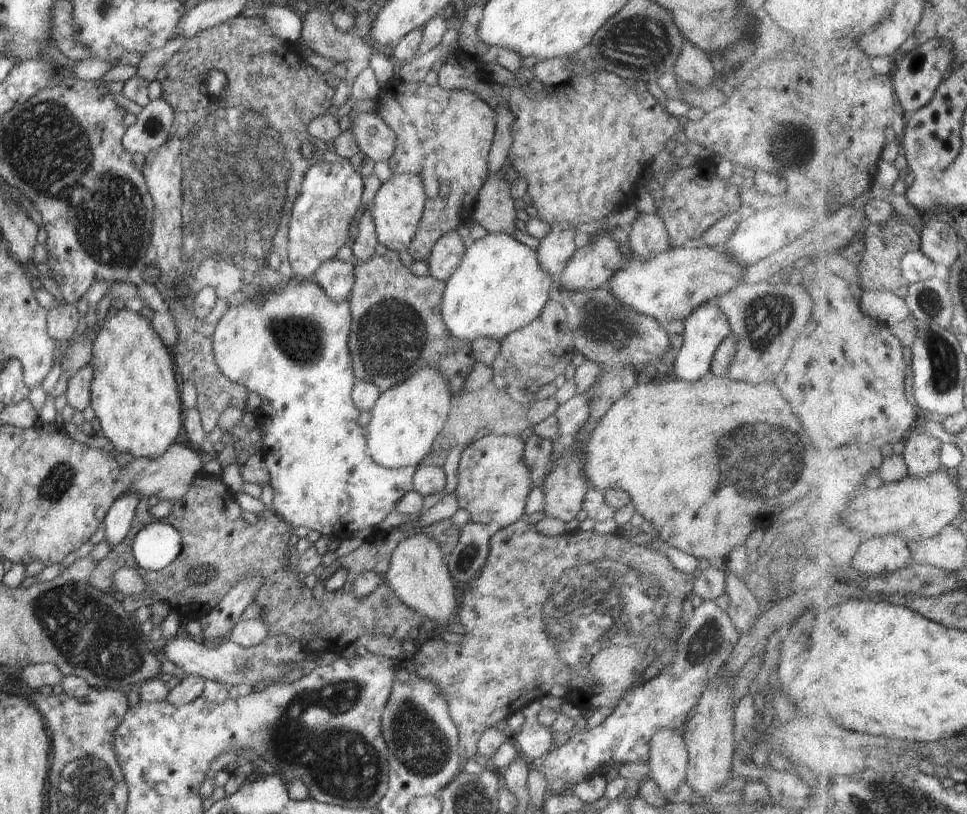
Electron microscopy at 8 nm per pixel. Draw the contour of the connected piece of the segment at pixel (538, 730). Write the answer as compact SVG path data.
M536 700L521 711L524 715L524 724L513 738L517 751L530 763L541 760L554 746L554 734L550 729L540 726L536 720L541 708L541 700Z

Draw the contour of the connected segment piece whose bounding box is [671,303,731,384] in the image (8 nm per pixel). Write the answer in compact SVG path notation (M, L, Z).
M705 303L694 310L684 321L684 342L679 352L675 352L672 358L672 370L677 379L684 380L688 384L694 384L704 380L710 373L710 366L718 350L718 346L724 342L724 338L731 335L730 324L724 316L724 312L716 304Z

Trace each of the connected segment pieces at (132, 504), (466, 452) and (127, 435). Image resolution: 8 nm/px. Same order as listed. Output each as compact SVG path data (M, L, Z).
M130 490L126 494L120 494L116 502L110 506L103 521L104 541L107 542L110 549L118 546L128 536L137 514L138 504L138 494Z
M487 435L474 440L462 451L457 472L458 486L454 494L460 509L469 512L468 522L484 524L491 531L504 530L524 518L524 507L531 491L530 468L524 462L524 439L513 435Z
M125 307L119 312L106 314L106 320L96 332L92 346L94 358L90 365L94 368L94 378L91 386L91 407L102 425L103 436L110 440L116 450L131 454L135 459L152 460L164 456L172 444L184 437L182 418L186 407L178 393L172 360L160 336L151 328L146 317Z

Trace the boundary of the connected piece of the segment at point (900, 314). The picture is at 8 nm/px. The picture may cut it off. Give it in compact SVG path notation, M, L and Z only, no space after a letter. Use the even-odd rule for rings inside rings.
M865 291L861 294L863 312L884 325L892 326L911 317L907 300L892 292Z

